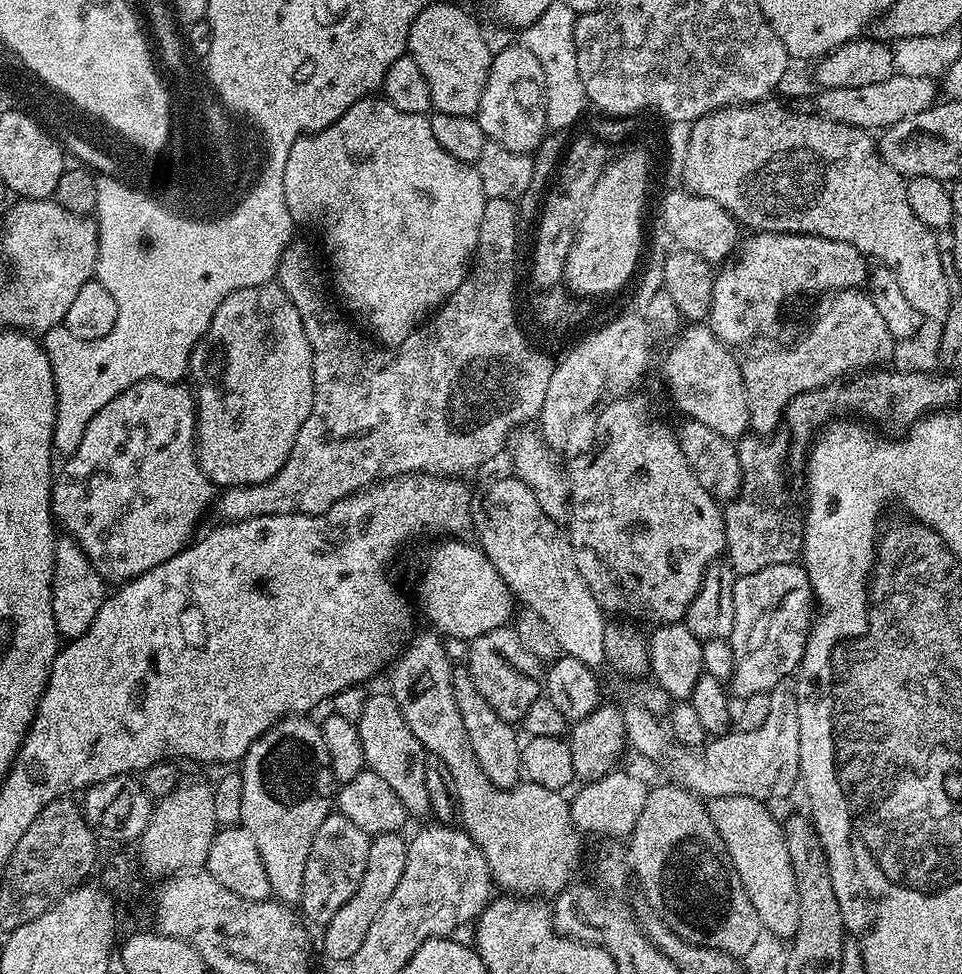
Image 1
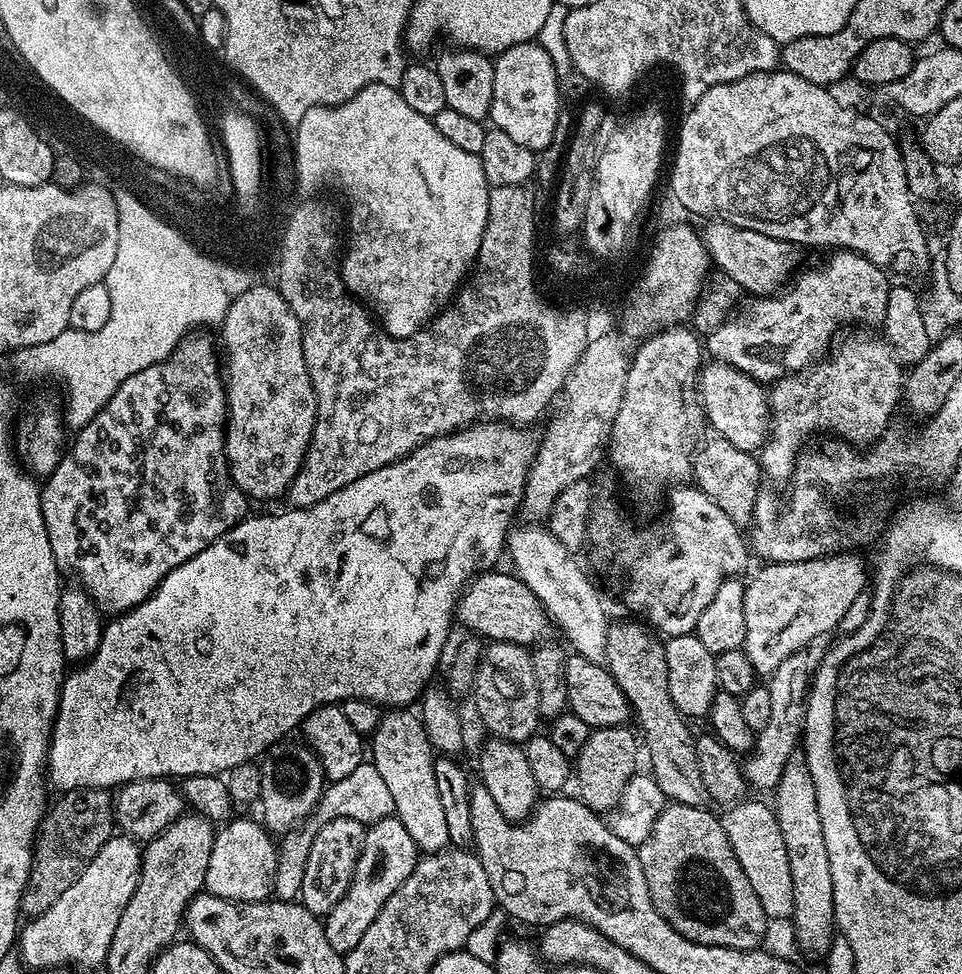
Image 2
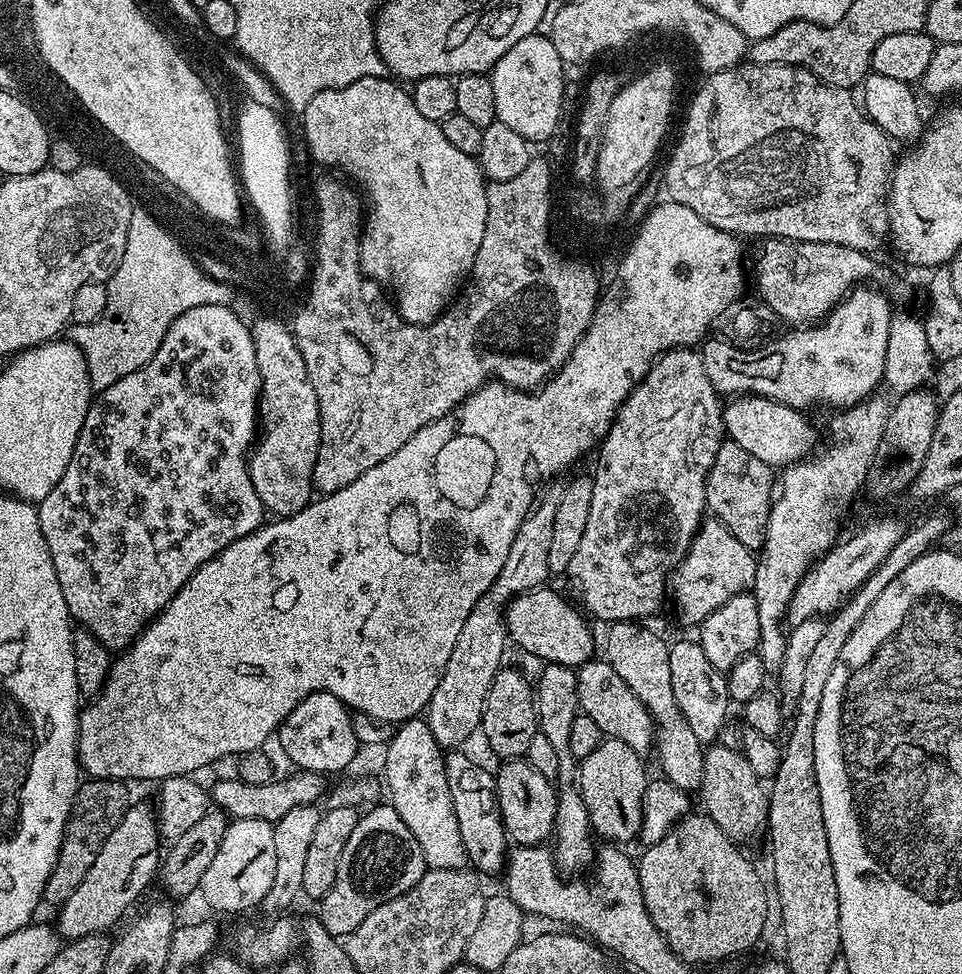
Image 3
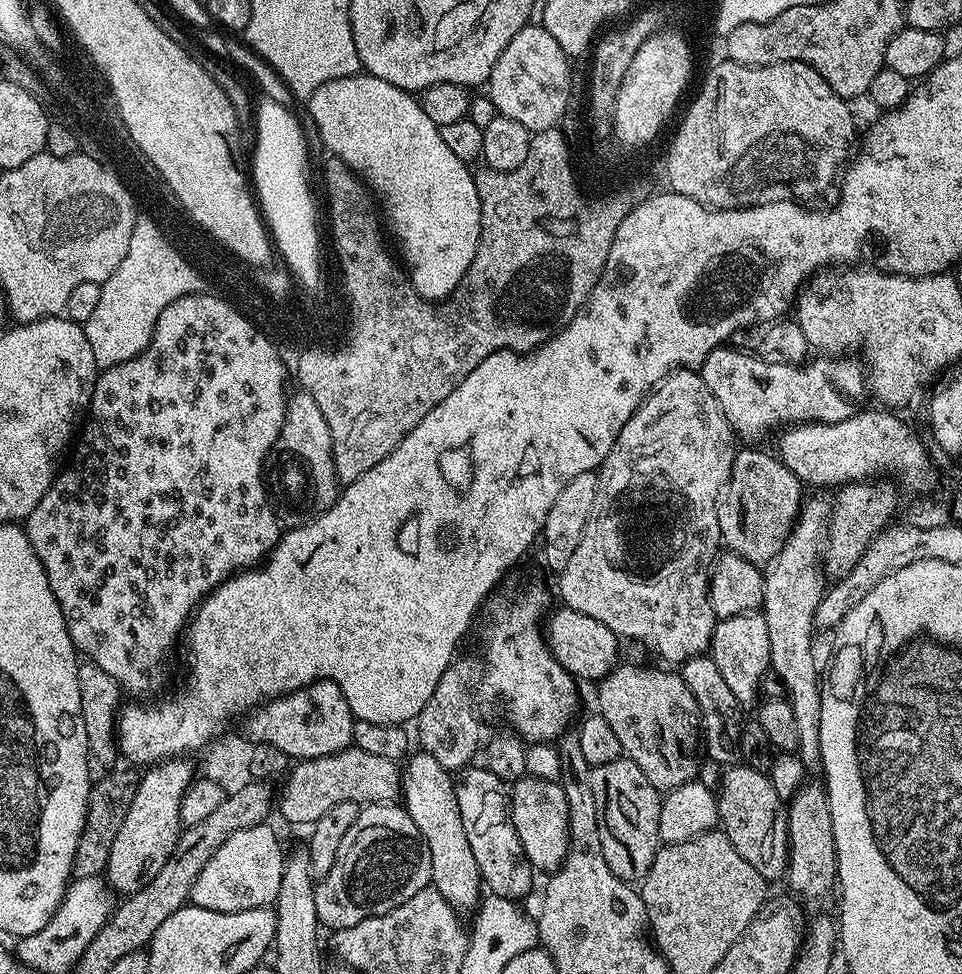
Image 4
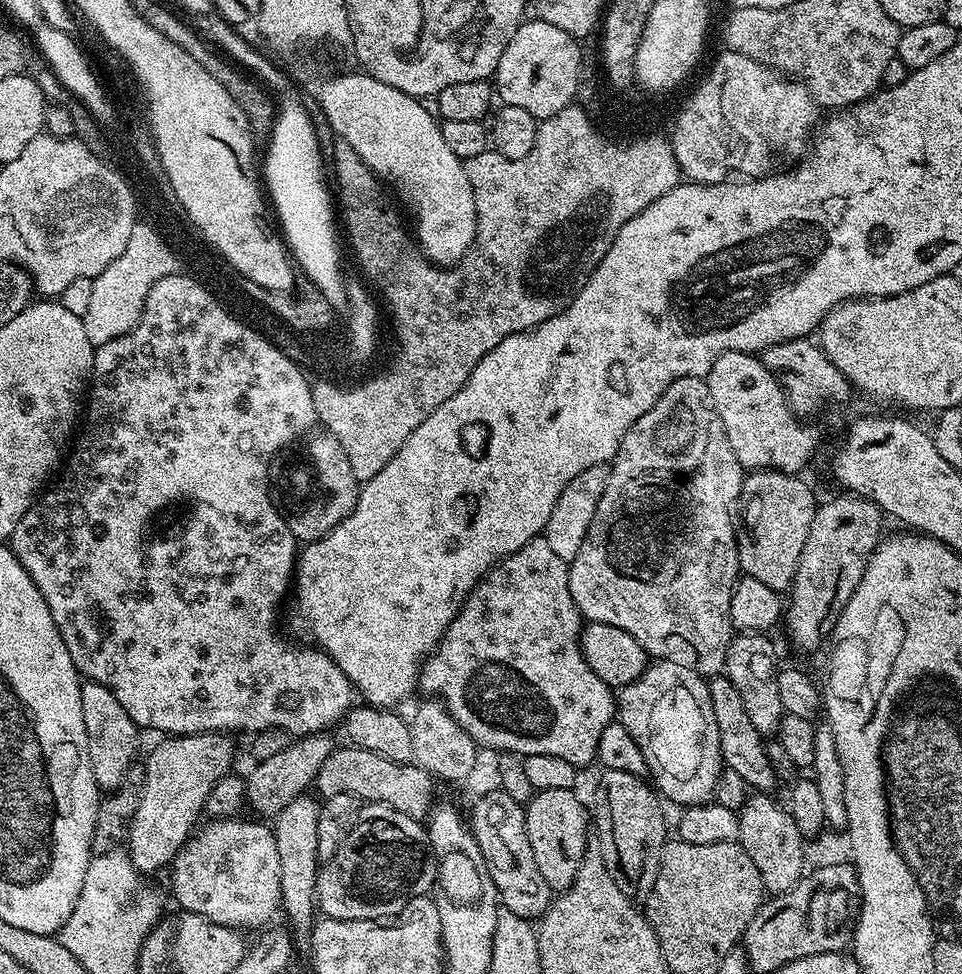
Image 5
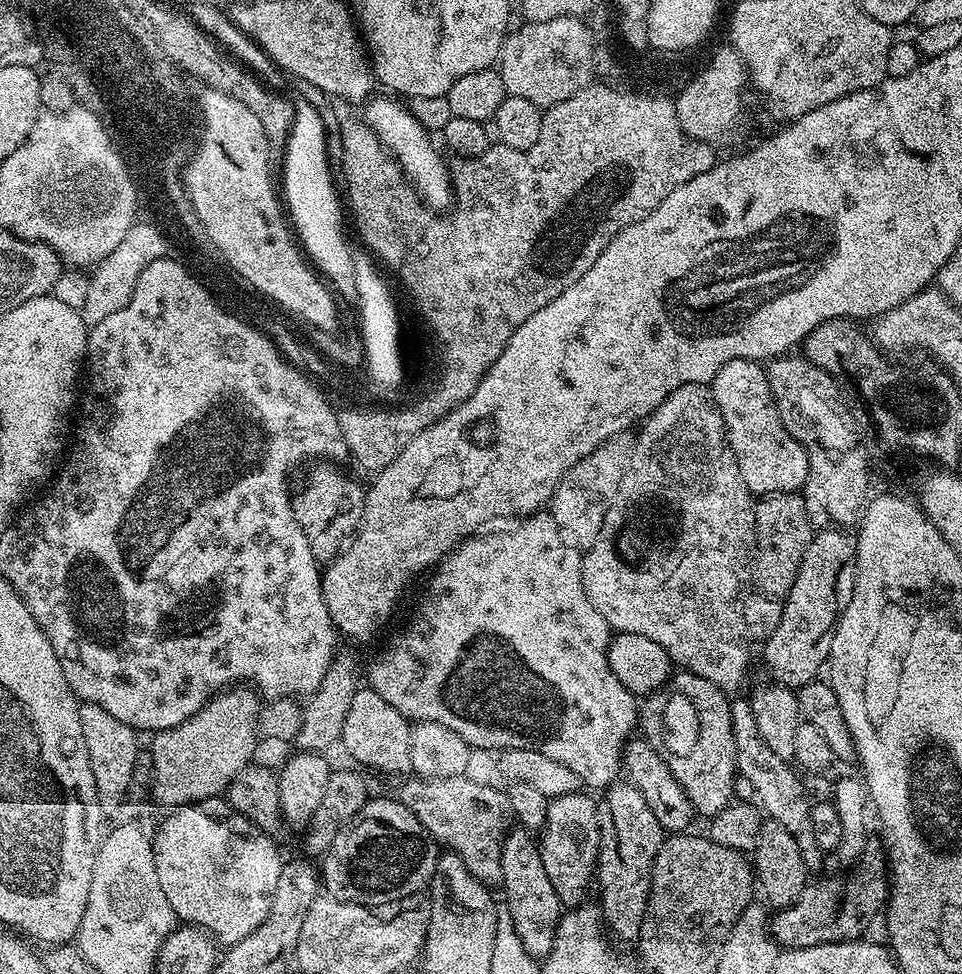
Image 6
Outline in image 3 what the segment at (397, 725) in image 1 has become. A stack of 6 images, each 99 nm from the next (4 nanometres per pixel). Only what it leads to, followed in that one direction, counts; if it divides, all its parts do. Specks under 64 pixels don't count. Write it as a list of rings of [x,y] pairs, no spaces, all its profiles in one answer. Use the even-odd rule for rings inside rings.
[[[417,718],[405,720],[392,733],[392,740],[383,749],[384,752],[384,780],[386,796],[392,808],[398,810],[402,822],[410,826],[410,834],[422,846],[425,865],[433,868],[464,868],[468,864],[466,846],[462,846],[462,833],[458,831],[458,817],[454,815],[454,802],[450,798],[450,786],[446,782],[445,753],[438,746],[434,734],[430,734],[427,719]]]

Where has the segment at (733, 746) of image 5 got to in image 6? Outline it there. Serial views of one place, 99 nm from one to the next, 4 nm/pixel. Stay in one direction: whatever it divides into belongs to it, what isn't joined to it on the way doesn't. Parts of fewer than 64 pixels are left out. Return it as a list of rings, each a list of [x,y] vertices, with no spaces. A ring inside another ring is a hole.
[[[747,699],[731,701],[730,720],[734,730],[736,770],[739,779],[743,783],[745,780],[752,787],[763,815],[771,823],[780,824],[782,830],[787,830],[794,838],[794,842],[798,842],[798,850],[802,850],[802,862],[808,868],[809,873],[819,873],[816,871],[823,866],[826,853],[814,840],[814,825],[810,822],[814,800],[813,797],[808,797],[808,792],[804,789],[803,782],[800,781],[801,773],[789,761],[778,758],[778,754],[770,750],[769,744],[762,739],[762,733],[758,730],[758,718],[754,718],[754,710]]]

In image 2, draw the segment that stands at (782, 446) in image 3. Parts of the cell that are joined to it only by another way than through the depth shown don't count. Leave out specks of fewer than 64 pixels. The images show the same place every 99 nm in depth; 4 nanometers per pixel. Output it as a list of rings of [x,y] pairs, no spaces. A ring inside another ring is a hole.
[[[708,362],[701,367],[695,389],[700,397],[700,404],[704,408],[704,418],[709,429],[713,428],[715,435],[721,440],[730,442],[730,446],[738,446],[743,452],[759,453],[760,447],[768,440],[770,427],[770,413],[768,411],[768,392],[759,380],[742,374],[729,364]]]

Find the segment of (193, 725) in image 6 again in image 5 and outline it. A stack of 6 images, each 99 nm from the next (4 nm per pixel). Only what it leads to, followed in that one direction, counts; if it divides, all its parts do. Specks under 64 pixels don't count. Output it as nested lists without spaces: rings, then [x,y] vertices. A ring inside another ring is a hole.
[[[199,732],[193,736],[164,738],[144,764],[146,782],[134,818],[128,825],[126,851],[141,874],[167,869],[180,848],[193,835],[196,819],[204,812],[204,803],[223,776],[229,775],[232,744],[219,732]]]

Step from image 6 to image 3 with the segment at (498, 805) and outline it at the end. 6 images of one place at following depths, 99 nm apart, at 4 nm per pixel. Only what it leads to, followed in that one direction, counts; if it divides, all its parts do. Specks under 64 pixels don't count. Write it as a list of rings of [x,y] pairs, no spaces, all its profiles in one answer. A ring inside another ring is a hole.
[[[296,770],[293,773],[293,776],[288,776],[285,780],[273,778],[270,783],[262,786],[250,786],[239,778],[220,780],[216,785],[211,785],[211,803],[232,820],[267,820],[269,822],[282,818],[284,814],[290,814],[295,808],[311,808],[319,805],[326,796],[325,777],[319,772]]]

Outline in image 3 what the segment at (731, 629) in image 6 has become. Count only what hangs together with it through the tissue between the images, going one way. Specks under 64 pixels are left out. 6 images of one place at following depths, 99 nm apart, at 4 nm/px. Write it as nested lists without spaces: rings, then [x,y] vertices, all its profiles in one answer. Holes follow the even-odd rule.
[[[695,347],[672,348],[669,352],[664,352],[656,358],[655,364],[644,375],[642,382],[624,399],[624,404],[616,412],[614,422],[610,430],[604,435],[604,439],[598,445],[600,457],[596,460],[596,476],[591,477],[594,486],[594,498],[590,501],[590,514],[586,518],[586,531],[582,534],[582,543],[578,546],[578,551],[574,553],[574,558],[570,558],[567,579],[572,579],[572,588],[580,595],[580,600],[597,616],[600,620],[615,622],[618,620],[635,620],[637,622],[647,621],[647,616],[652,616],[664,604],[664,587],[669,587],[670,577],[680,567],[684,561],[684,556],[688,548],[692,545],[692,540],[696,533],[700,531],[702,521],[706,516],[706,482],[708,481],[708,471],[712,469],[714,458],[718,454],[721,444],[726,439],[724,430],[724,410],[721,397],[716,391],[716,387],[706,378],[706,370],[702,366],[702,358]]]

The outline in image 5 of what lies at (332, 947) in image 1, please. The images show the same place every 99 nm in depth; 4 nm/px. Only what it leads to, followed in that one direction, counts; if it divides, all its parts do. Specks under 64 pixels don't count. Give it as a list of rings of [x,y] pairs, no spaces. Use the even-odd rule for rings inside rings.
[[[365,803],[360,809],[359,816],[356,817],[356,824],[346,834],[346,838],[338,846],[338,850],[334,854],[334,858],[323,861],[320,874],[316,878],[316,902],[319,911],[330,920],[383,920],[391,918],[403,910],[408,900],[414,899],[416,896],[423,896],[433,891],[436,882],[436,859],[432,853],[432,847],[428,841],[428,829],[423,823],[414,818],[410,818],[406,814],[402,814],[398,810],[394,810],[385,804]]]

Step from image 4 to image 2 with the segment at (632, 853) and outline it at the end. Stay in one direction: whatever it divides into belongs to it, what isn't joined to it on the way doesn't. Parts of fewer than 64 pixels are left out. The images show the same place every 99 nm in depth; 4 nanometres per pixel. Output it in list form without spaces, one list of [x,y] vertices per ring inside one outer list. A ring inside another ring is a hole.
[[[628,726],[591,729],[586,738],[586,746],[582,746],[579,756],[575,757],[574,780],[575,783],[580,783],[578,796],[593,812],[604,814],[615,808],[626,782],[637,775],[638,736],[630,729]]]

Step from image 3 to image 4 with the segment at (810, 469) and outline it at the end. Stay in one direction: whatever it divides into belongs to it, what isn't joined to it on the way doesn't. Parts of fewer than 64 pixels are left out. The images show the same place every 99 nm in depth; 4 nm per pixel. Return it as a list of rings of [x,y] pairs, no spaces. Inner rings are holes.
[[[816,494],[816,497],[805,499],[804,503],[800,505],[800,517],[796,519],[795,526],[792,527],[792,533],[786,538],[786,542],[782,546],[782,550],[778,550],[778,554],[774,559],[767,564],[763,569],[764,574],[764,602],[762,611],[766,618],[766,626],[770,626],[770,662],[772,663],[771,671],[776,673],[776,677],[783,684],[786,693],[786,699],[790,710],[794,710],[794,718],[798,718],[798,755],[805,769],[814,770],[820,768],[820,715],[822,714],[822,676],[816,673],[816,656],[812,653],[812,632],[814,633],[814,625],[812,619],[816,613],[816,607],[820,599],[824,597],[826,591],[826,582],[822,573],[822,553],[824,551],[824,542],[828,538],[828,520],[832,517],[831,503],[826,499],[823,500],[823,495]]]

